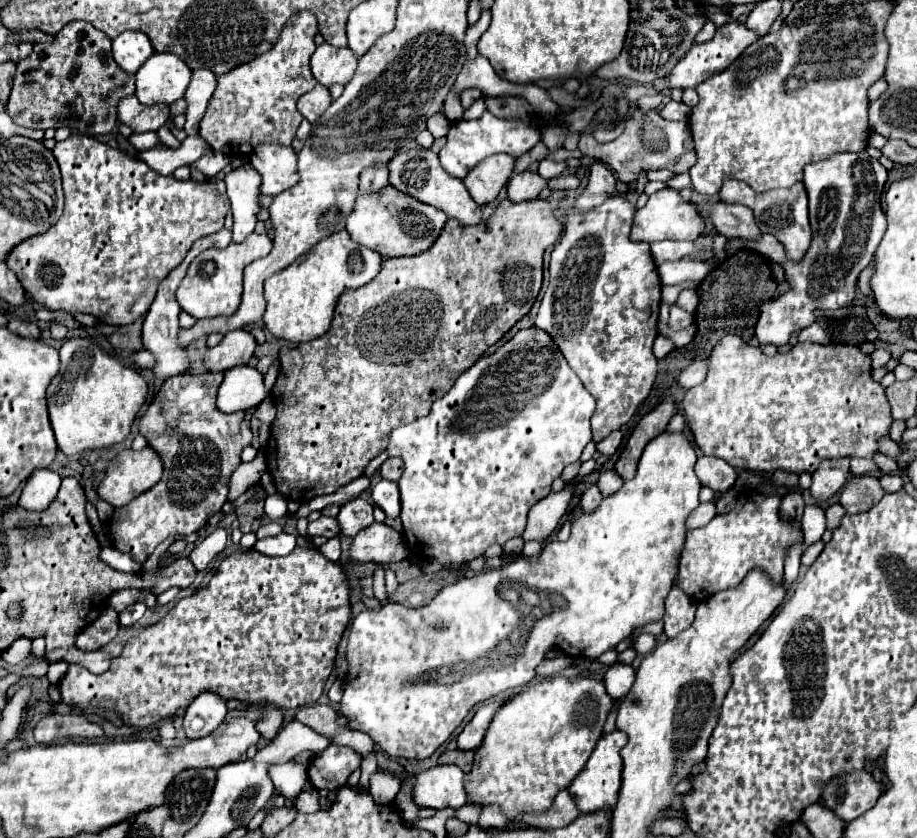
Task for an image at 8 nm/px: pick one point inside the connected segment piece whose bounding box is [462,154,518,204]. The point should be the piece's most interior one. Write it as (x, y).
(484, 182)

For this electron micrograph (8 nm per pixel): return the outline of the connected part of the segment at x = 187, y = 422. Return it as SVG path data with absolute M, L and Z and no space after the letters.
M222 372L214 376L172 376L162 384L140 418L140 434L162 458L164 474L156 486L140 494L134 502L116 508L108 524L112 546L130 554L138 564L144 564L168 536L190 536L198 532L212 514L222 510L228 498L228 480L240 464L244 446L252 444L252 432L244 424L246 412L224 414L218 410L216 394L222 380Z

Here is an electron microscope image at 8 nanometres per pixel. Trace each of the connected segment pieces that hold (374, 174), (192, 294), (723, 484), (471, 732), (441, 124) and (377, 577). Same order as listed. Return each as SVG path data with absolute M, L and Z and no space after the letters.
M372 166L360 172L360 192L374 192L388 186L388 166Z
M252 232L240 244L232 242L224 250L208 248L206 252L202 252L202 256L194 258L194 262L190 264L188 274L176 292L178 304L182 306L182 310L192 314L194 318L230 316L232 312L238 310L238 304L242 298L242 272L244 272L244 268L250 262L270 254L270 250L272 250L272 240L266 234L256 234L256 232Z
M700 456L696 462L696 476L700 478L700 482L708 488L712 488L714 492L722 494L726 490L730 490L736 482L736 470L722 458L714 458L714 456Z
M500 698L500 700L492 700L490 704L482 706L474 718L464 726L464 730L460 732L460 736L456 738L456 746L460 750L474 750L482 744L484 736L486 736L486 730L488 730L488 724L490 720L494 718L494 714L498 712L498 708L502 708L502 704L506 704L510 698Z
M434 114L430 120L428 120L428 130L434 134L434 138L442 138L448 134L448 126L450 122L448 120L442 120L442 116Z
M376 564L376 570L374 570L374 596L380 600L380 604L386 604L386 588L384 588L384 568L382 568L382 564Z

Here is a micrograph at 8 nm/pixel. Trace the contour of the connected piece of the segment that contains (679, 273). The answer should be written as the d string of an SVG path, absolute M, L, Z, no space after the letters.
M676 260L658 266L660 282L664 286L674 286L682 282L700 282L710 270L712 270L710 264L702 264L702 260Z

